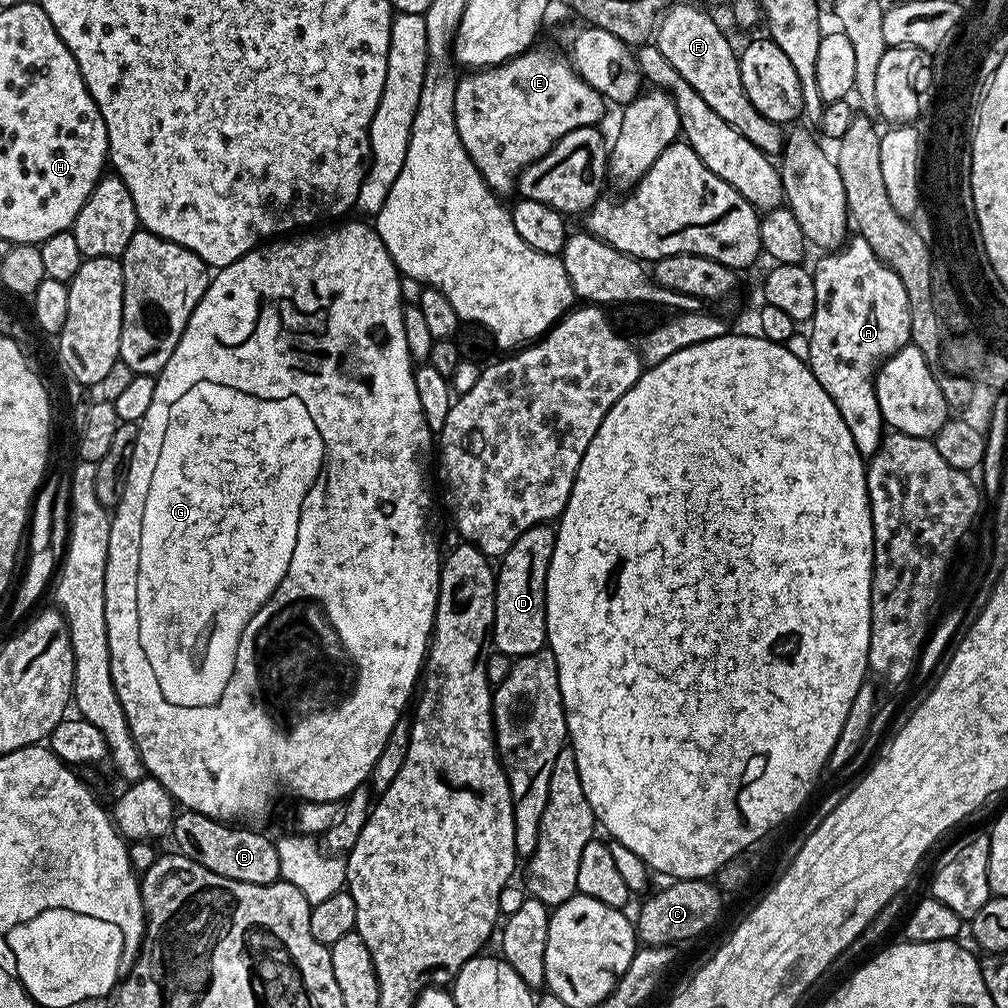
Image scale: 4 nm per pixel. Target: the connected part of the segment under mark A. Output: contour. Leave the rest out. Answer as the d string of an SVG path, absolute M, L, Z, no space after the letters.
M853 235L839 248L821 256L824 257L817 262L812 272L816 305L810 321L812 333L808 336L806 363L814 378L822 382L822 390L830 394L843 421L850 427L854 446L858 447L860 456L868 460L877 452L886 430L881 407L878 406L876 371L889 356L905 348L911 341L910 302L906 298L906 286L902 286L902 278L898 278L898 274L894 274L894 270L883 264L874 250L870 250L870 242L866 242L866 238Z

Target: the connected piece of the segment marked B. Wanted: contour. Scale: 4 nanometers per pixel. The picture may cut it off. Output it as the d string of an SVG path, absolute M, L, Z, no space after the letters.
M188 809L179 811L173 821L171 837L181 855L205 866L214 874L252 885L270 885L280 880L281 866L276 843L248 826L235 826Z

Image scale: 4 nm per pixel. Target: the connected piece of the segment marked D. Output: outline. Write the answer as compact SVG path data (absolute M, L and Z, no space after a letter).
M551 523L535 524L533 528L526 530L517 538L514 546L510 546L510 550L499 561L491 643L495 651L501 652L506 657L529 656L545 647L548 639L546 634L546 574L550 570L550 558L554 554L555 541L556 529Z

